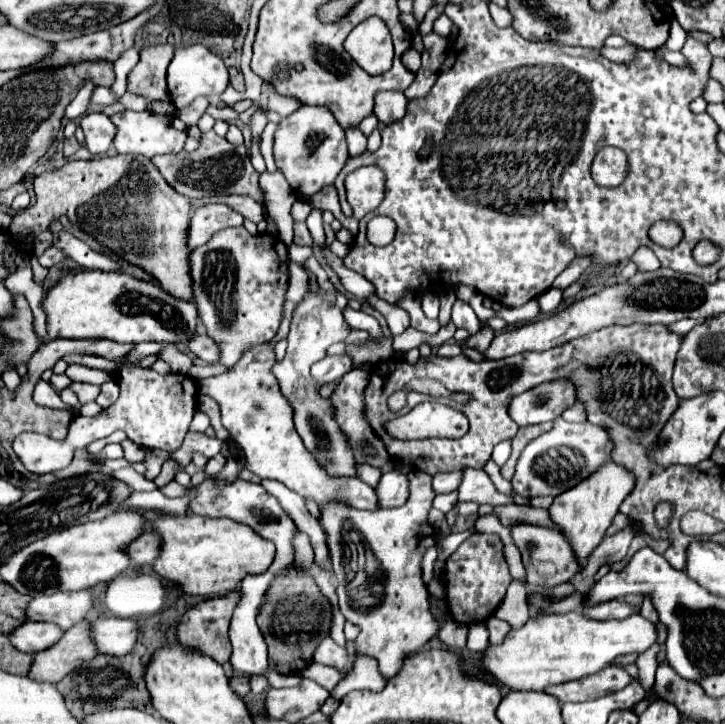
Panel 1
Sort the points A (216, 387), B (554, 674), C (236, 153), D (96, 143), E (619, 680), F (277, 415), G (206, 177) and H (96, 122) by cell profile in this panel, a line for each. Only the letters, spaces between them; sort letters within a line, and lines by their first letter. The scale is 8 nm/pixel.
A F
B
C G
D H
E

